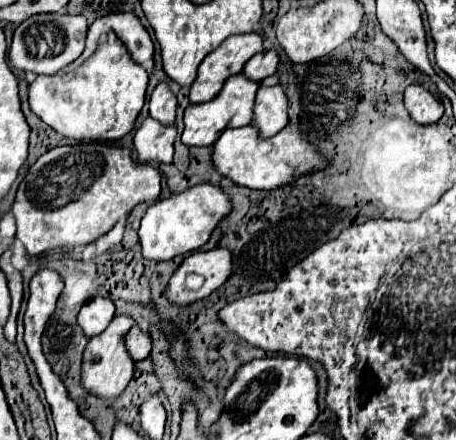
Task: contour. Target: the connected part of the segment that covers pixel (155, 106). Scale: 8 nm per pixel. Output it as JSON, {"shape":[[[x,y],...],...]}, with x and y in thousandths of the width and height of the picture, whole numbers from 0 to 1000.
{"shape":[[[346,189],[342,202],[333,207],[333,216],[329,216],[329,261],[360,284],[382,280],[386,220],[377,216],[377,207],[368,202],[364,189]]]}

